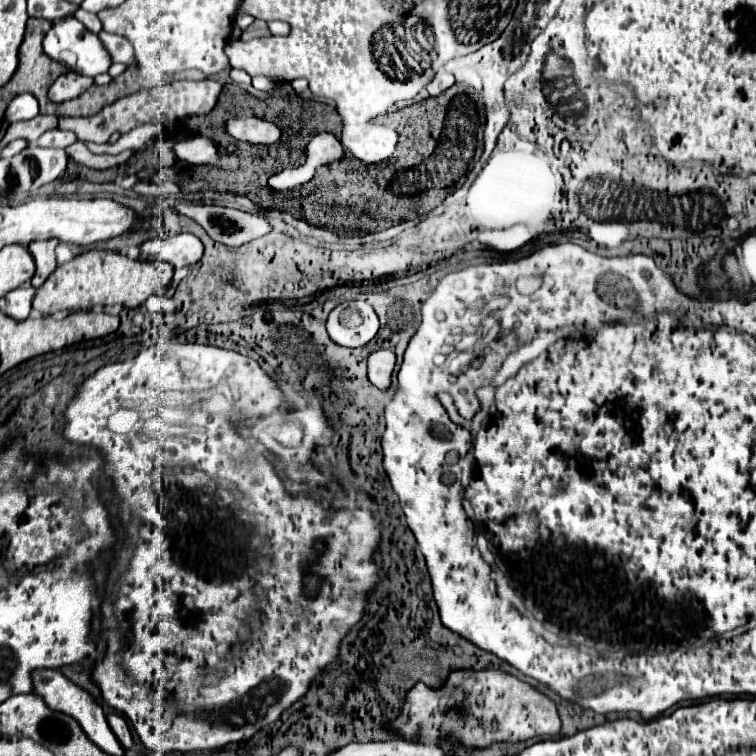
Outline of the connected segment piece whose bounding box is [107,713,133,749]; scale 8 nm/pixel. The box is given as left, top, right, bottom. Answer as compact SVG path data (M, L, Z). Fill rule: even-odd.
M109 713L109 715L107 715L107 721L109 721L109 727L113 729L115 737L117 737L119 743L123 745L123 749L131 749L133 737L131 737L131 731L129 731L127 721L125 721L121 715L117 715L117 713Z

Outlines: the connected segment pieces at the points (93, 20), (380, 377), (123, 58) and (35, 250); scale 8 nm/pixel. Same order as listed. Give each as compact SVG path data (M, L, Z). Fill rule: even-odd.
M77 9L77 11L75 11L75 19L79 19L91 33L99 33L99 31L101 31L101 21L99 21L97 15L93 15L93 13L87 13L87 11L83 11L83 9Z
M387 349L373 351L367 359L367 371L369 371L367 377L377 389L385 391L391 383L393 367L395 367L395 353L393 351L387 351Z
M104 30L99 33L99 39L103 41L103 45L109 49L109 55L113 59L113 63L123 63L123 65L131 65L135 61L135 51L131 43L123 37L117 35L109 35Z
M49 239L49 241L33 241L31 245L29 245L29 251L31 251L31 255L33 255L33 259L35 259L35 265L37 265L37 271L35 271L35 275L33 275L33 287L37 289L37 287L41 287L43 283L45 283L45 279L55 271L55 267L57 267L57 261L55 261L55 247L57 247L57 243L59 241L53 241L53 239Z

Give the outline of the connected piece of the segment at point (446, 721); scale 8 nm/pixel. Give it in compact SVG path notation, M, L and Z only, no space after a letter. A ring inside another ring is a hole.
M453 671L441 689L429 689L423 683L407 693L403 713L389 727L403 733L405 739L423 739L445 745L443 735L453 733L463 745L487 747L493 741L525 741L529 737L550 737L559 733L561 721L555 703L537 693L527 683L501 671Z

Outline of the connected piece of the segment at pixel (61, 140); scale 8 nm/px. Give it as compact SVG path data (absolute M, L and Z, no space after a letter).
M55 127L55 129L49 129L47 133L43 133L41 139L37 141L37 145L41 145L41 147L63 147L65 149L75 141L77 141L77 137L73 137L71 131L63 131L63 129Z

